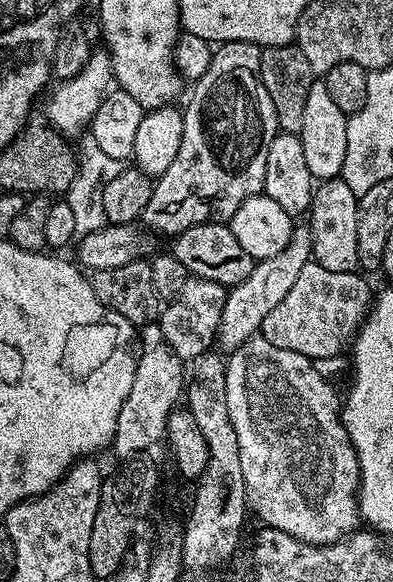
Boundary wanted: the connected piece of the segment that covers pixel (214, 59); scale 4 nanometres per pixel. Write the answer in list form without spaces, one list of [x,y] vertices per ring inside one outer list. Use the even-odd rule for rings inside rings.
[[[240,40],[220,43],[212,51],[209,70],[205,70],[200,80],[194,81],[192,88],[195,89],[191,92],[191,101],[187,108],[182,109],[183,129],[177,158],[173,158],[169,170],[165,170],[165,174],[154,181],[149,206],[145,206],[141,217],[142,223],[152,233],[174,238],[198,224],[230,221],[237,206],[241,206],[245,198],[253,198],[262,193],[265,158],[269,154],[269,142],[273,142],[279,131],[279,123],[277,114],[273,114],[269,90],[265,90],[265,82],[261,82],[260,51],[260,45]]]

